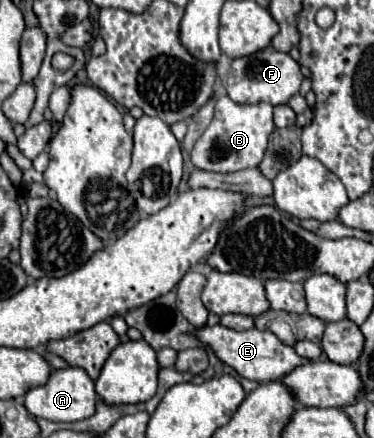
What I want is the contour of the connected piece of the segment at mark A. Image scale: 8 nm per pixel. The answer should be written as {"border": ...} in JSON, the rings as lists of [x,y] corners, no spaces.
{"border":[[[66,367],[50,373],[50,379],[42,387],[34,387],[24,397],[24,407],[34,417],[44,417],[50,421],[80,421],[94,413],[96,391],[94,381],[80,367]]]}

